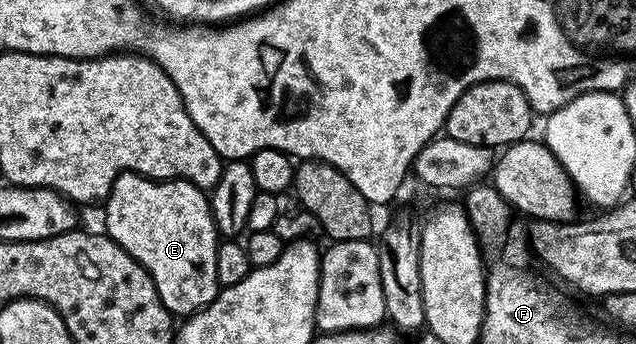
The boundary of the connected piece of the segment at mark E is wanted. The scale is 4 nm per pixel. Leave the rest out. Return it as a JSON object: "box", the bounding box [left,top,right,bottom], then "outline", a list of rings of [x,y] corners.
{"box":[103,171,219,315],"outline":[[[126,171],[115,179],[113,190],[109,192],[103,208],[105,208],[104,232],[149,272],[159,291],[159,299],[163,299],[170,313],[192,315],[217,298],[219,286],[215,275],[215,255],[219,234],[217,224],[213,221],[213,206],[206,190],[189,181],[180,179],[158,181],[152,177],[143,177],[139,173]]]}

